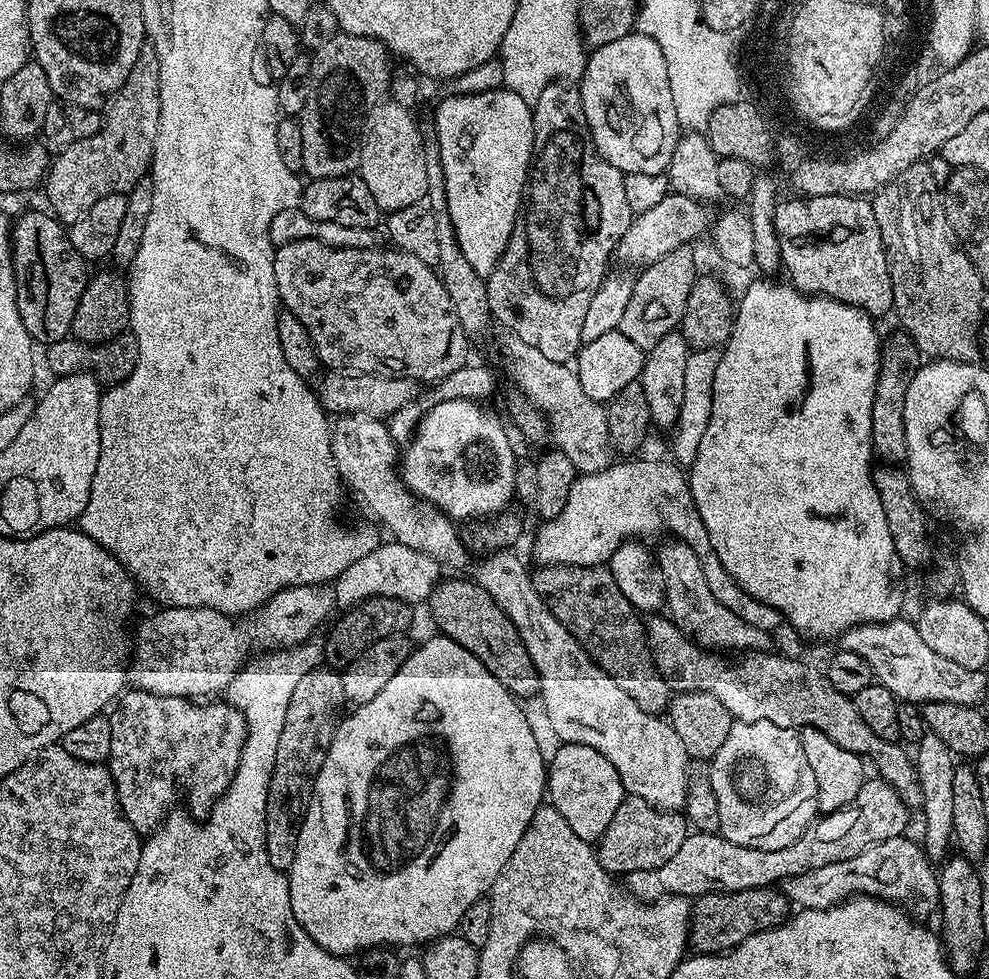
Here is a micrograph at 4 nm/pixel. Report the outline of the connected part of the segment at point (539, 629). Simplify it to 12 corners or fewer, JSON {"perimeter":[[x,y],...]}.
{"perimeter":[[512,550],[474,579],[514,622],[565,744],[680,812],[690,757],[534,590]]}

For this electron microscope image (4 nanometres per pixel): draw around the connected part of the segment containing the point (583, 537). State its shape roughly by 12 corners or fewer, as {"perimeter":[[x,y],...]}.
{"perimeter":[[671,459],[577,475],[545,519],[536,564],[604,566],[656,508],[715,598],[755,629],[784,615],[718,562]]}

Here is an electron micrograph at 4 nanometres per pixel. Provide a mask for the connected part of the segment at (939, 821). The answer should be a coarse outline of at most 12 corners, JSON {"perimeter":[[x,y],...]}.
{"perimeter":[[925,731],[914,752],[922,847],[943,861],[953,841],[955,755]]}

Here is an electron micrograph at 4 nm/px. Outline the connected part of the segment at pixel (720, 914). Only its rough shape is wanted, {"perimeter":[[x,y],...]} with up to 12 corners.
{"perimeter":[[783,891],[708,892],[690,948],[719,954],[789,919]]}

